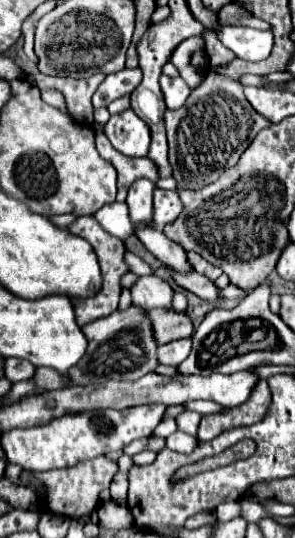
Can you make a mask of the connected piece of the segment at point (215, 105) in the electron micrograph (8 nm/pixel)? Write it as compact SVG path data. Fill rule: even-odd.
M205 29L203 31L205 51L211 59L211 67L207 73L207 81L197 87L185 105L175 111L165 113L165 127L167 127L167 139L169 139L169 161L173 167L173 177L177 179L177 185L183 187L185 183L193 183L195 189L213 183L219 179L219 175L235 163L241 153L251 145L251 141L257 137L257 133L271 125L267 117L263 117L259 111L253 109L253 105L245 99L241 83L235 83L231 79L225 79L225 75L219 73L221 67L229 65L229 61L235 59L235 53L217 39L215 31Z

